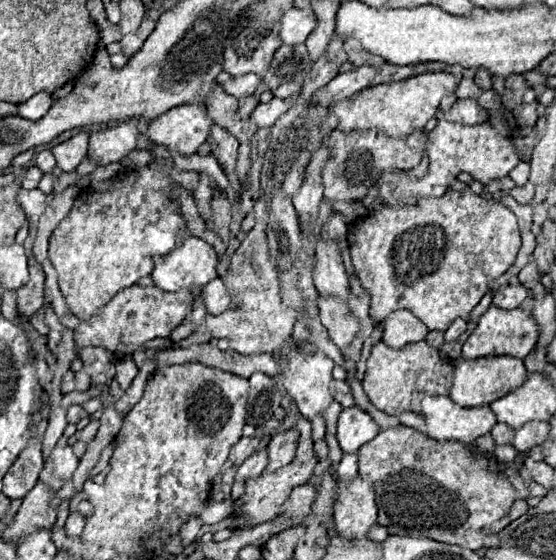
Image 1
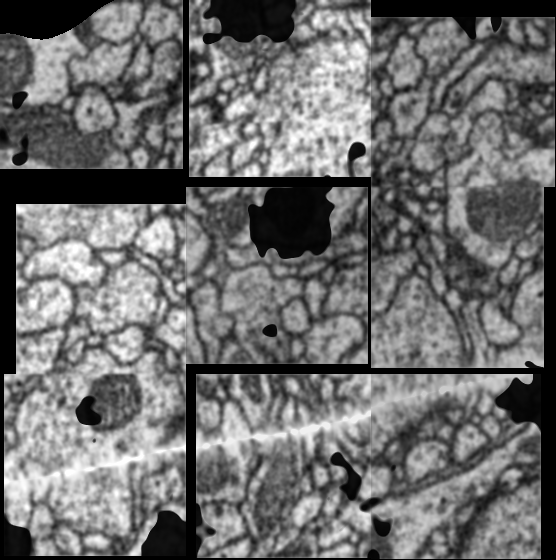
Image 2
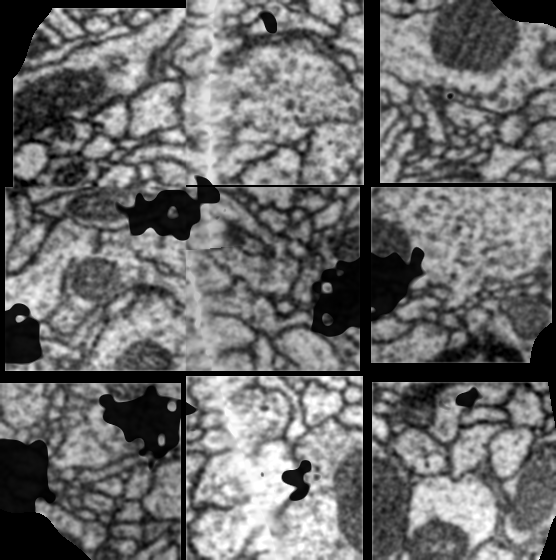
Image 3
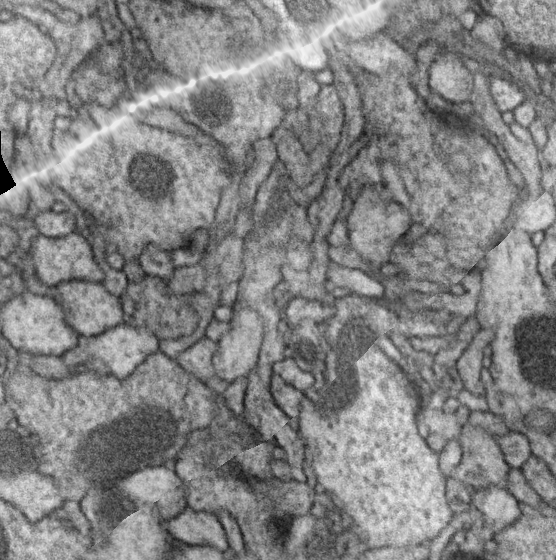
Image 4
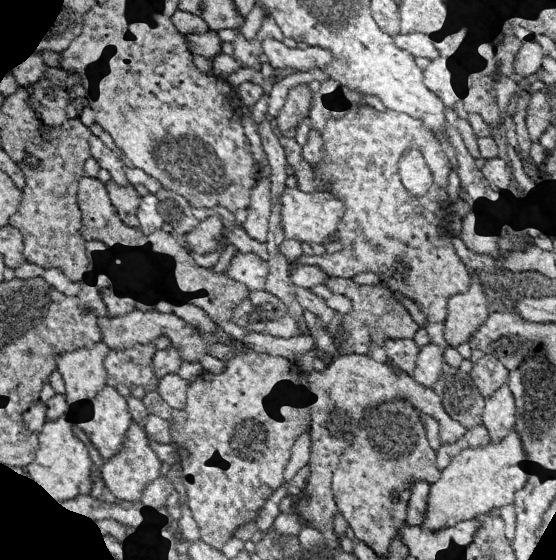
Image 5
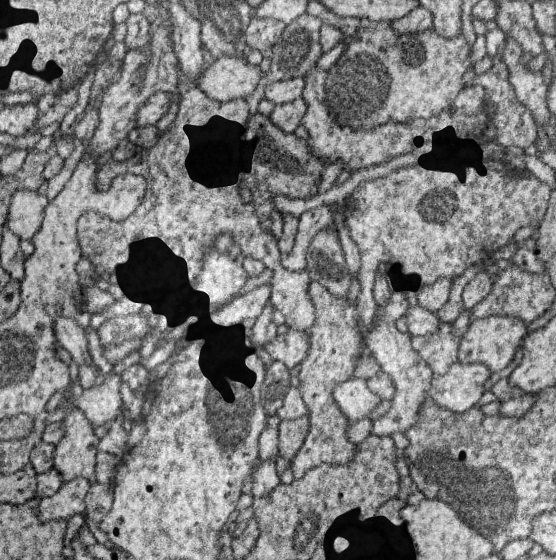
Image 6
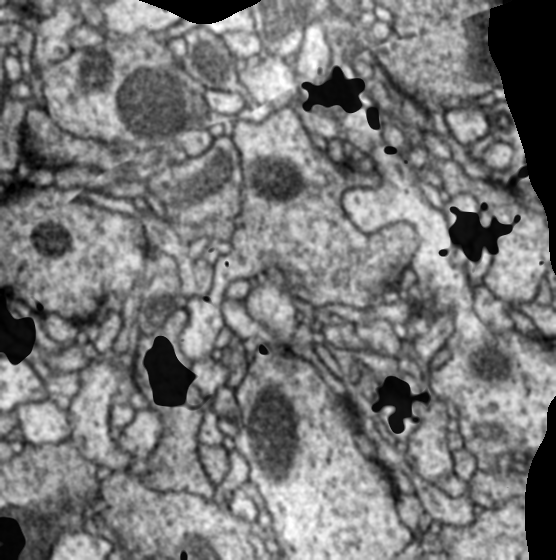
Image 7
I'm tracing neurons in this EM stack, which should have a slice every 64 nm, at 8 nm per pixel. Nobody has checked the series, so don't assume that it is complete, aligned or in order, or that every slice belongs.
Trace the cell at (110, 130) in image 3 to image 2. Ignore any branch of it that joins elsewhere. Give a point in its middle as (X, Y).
(354, 511)

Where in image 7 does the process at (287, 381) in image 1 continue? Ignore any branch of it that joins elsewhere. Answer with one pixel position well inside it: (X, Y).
(137, 440)

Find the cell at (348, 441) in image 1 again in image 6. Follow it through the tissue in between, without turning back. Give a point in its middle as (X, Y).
(382, 385)

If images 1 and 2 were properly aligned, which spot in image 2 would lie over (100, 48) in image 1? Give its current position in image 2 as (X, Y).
(456, 548)

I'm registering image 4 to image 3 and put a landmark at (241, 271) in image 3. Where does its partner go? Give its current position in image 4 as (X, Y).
(293, 243)

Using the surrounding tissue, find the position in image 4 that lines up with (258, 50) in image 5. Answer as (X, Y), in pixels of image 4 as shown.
(463, 384)

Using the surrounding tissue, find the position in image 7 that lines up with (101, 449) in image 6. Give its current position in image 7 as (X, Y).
(405, 460)

